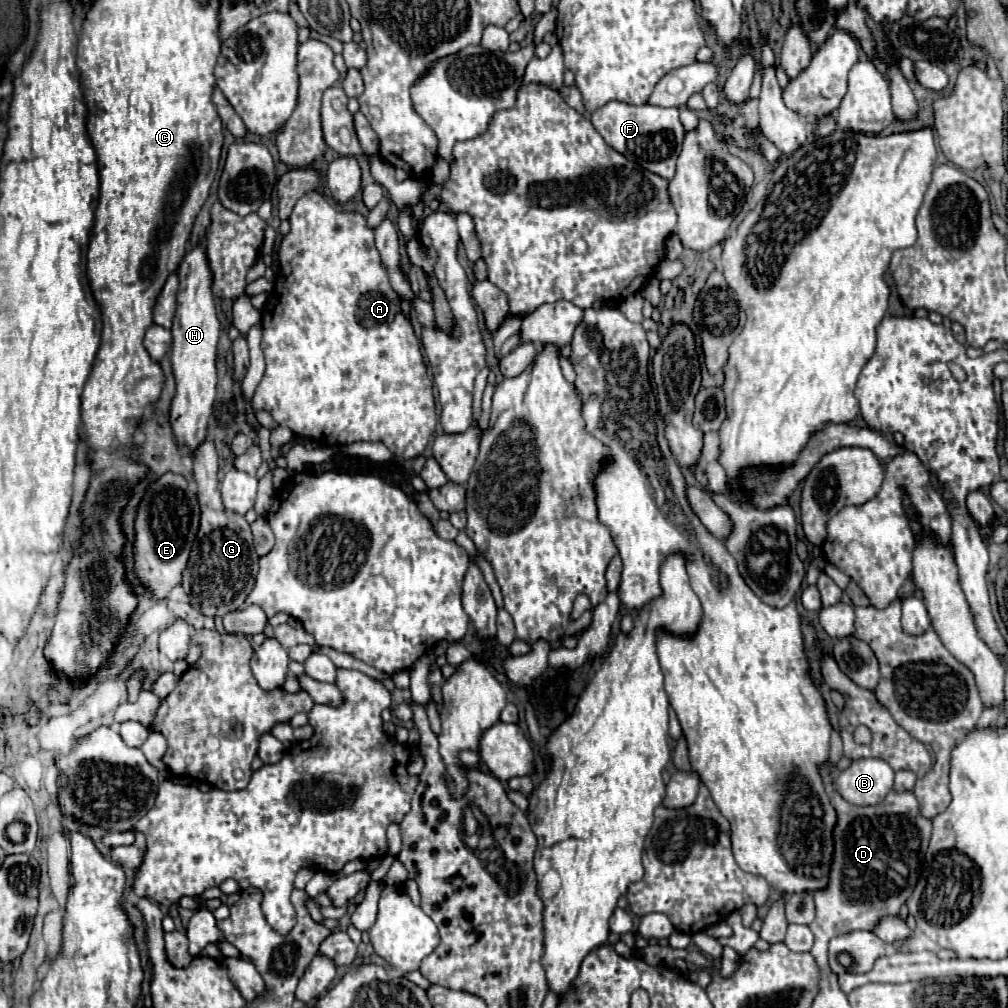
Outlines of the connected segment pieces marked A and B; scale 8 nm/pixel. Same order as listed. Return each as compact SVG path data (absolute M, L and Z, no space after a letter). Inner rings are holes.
M306 192L294 206L290 216L290 232L282 238L278 248L280 258L280 274L274 280L274 290L270 292L268 302L262 310L262 352L266 356L266 372L256 386L252 406L254 410L266 410L272 414L272 418L280 424L290 428L300 438L310 438L318 446L344 446L358 440L368 442L384 442L388 450L398 458L414 458L420 456L426 450L426 444L430 442L434 430L436 430L436 402L432 392L432 382L426 374L424 356L420 350L420 342L412 330L410 320L400 314L400 296L390 286L388 270L382 262L382 256L378 248L374 246L374 232L366 224L366 218L360 212L338 212L320 192Z
M880 758L854 760L834 778L834 786L844 800L860 806L880 804L892 790L894 770Z

